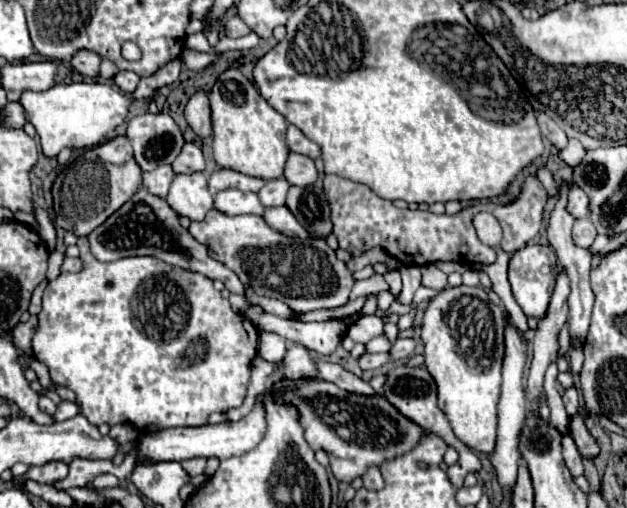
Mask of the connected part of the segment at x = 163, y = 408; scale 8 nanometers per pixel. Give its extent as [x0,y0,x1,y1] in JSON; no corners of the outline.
[32,238,258,434]

